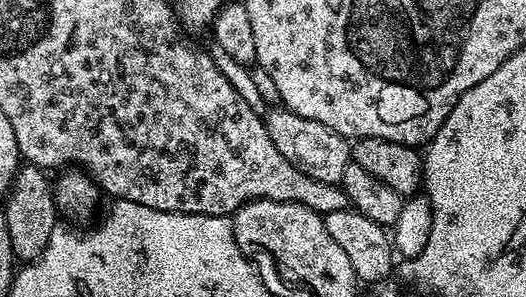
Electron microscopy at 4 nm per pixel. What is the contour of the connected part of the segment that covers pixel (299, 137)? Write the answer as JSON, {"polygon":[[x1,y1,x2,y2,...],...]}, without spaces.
{"polygon":[[283,105,273,106,263,116,263,120,270,133,270,141,274,141,278,153,282,153,286,161,290,161,295,167,302,169,302,173,318,181,339,184,343,180,348,164,352,162,352,149,349,140,343,135,334,133,334,129,322,125,322,121,298,117,298,113,289,111]]}

